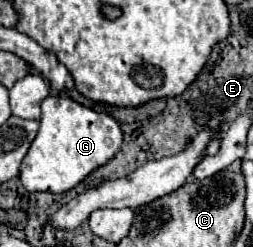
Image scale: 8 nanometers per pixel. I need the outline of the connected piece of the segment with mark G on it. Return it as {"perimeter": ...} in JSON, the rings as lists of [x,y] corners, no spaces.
{"perimeter":[[[49,95],[41,105],[41,127],[31,143],[19,179],[27,191],[65,193],[81,183],[91,171],[111,161],[121,149],[123,133],[107,113],[97,113],[67,95]]]}

